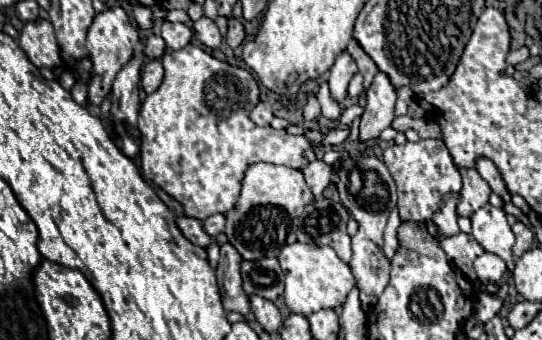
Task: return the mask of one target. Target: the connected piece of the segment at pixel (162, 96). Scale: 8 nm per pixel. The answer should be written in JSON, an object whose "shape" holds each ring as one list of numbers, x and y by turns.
{"shape":[[188,44,182,50,166,50,162,56,162,64,164,80,156,92,146,96,138,116,142,174,174,200,178,200,184,208,184,216,188,218,204,220,212,214,226,214,228,210,232,210,238,202,244,174,248,166,256,162,274,162,302,170,308,164,308,158,304,156,306,150,312,150,316,146,338,146,348,138,348,130,330,130,326,132,322,142,312,142,304,134,258,128,250,120,250,110,260,102,258,84,252,74,244,68,230,66,228,62,212,58,194,44]]}

